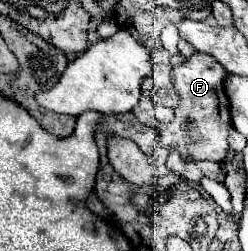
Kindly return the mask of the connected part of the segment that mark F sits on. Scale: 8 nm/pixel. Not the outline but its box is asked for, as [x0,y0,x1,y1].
[133,55,231,161]

